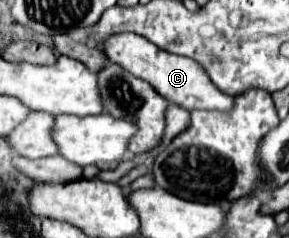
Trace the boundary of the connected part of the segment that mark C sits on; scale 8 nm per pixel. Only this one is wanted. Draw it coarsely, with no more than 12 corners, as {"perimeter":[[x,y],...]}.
{"perimeter":[[118,33],[112,63],[188,111],[234,109],[196,61]]}

